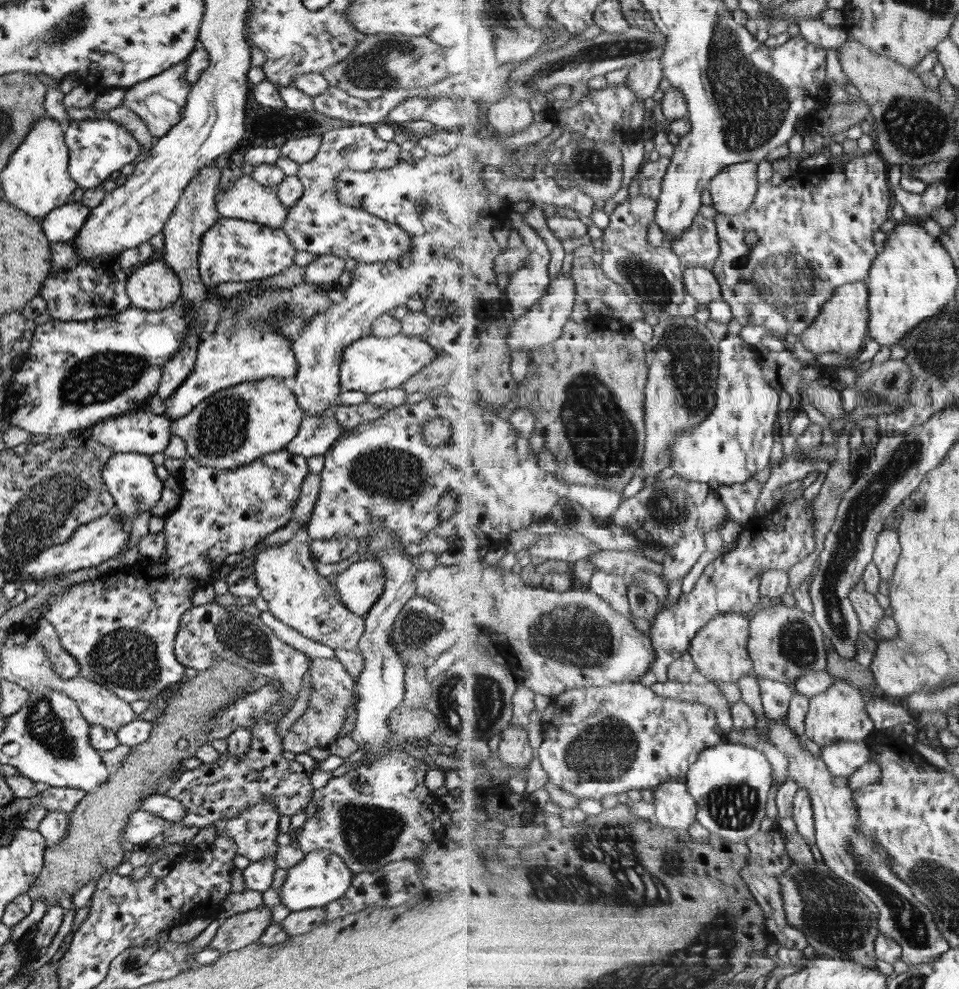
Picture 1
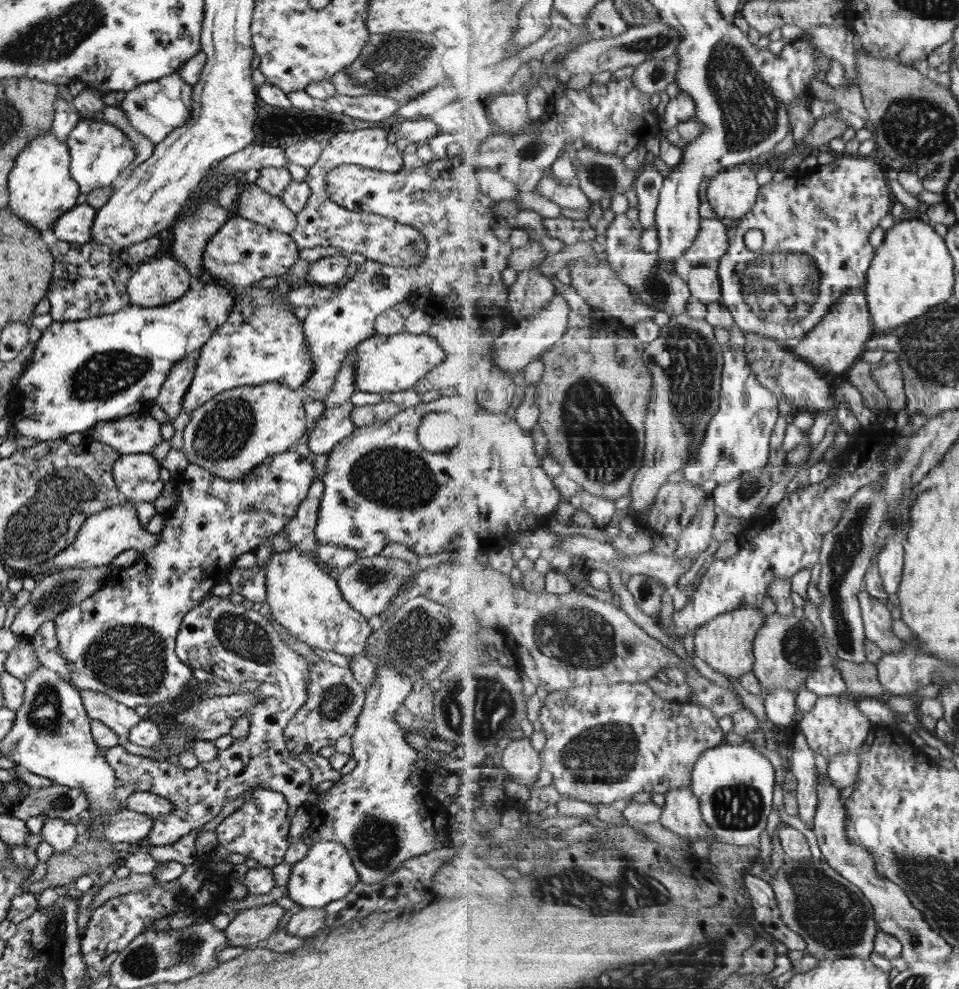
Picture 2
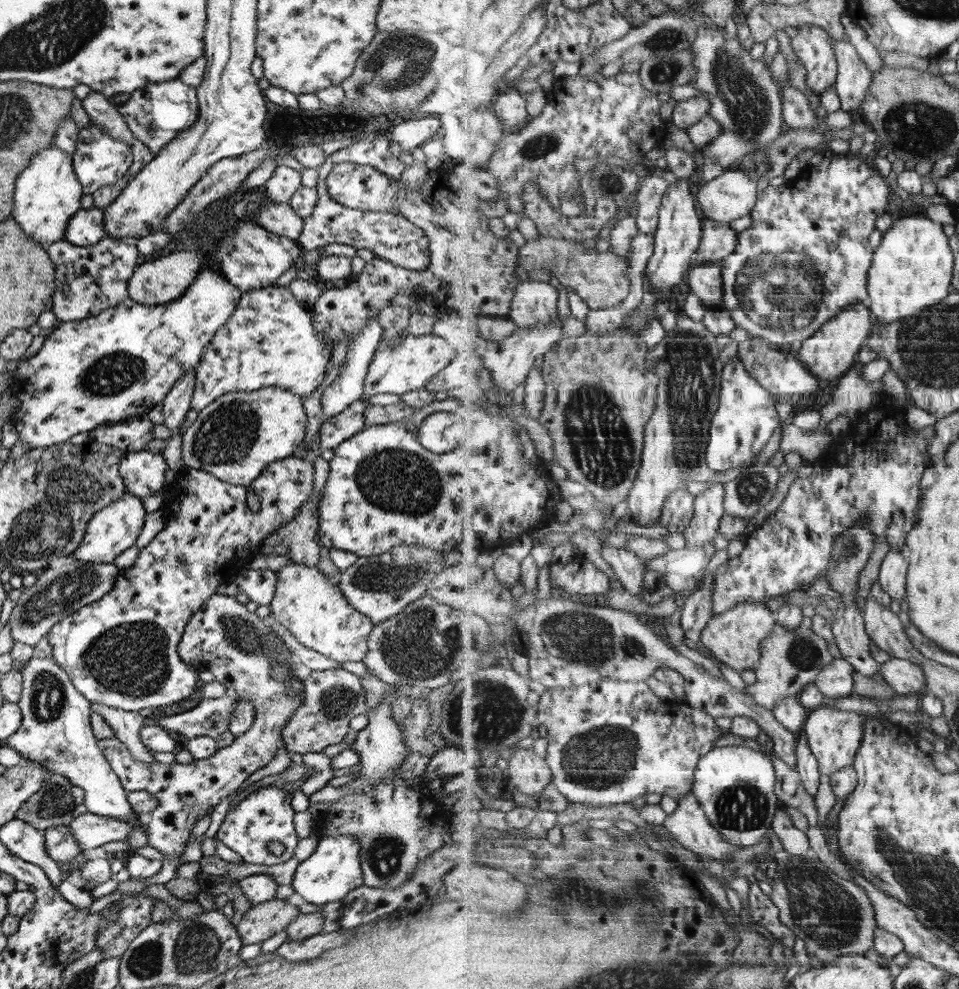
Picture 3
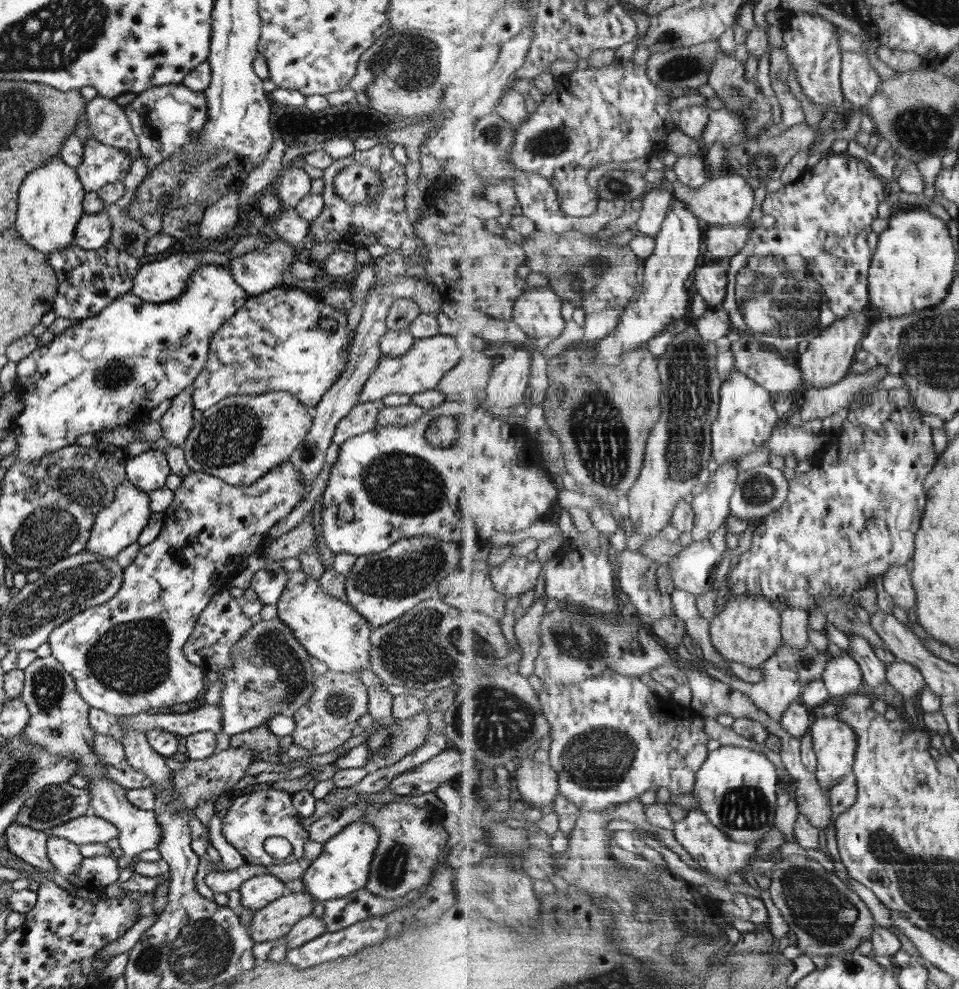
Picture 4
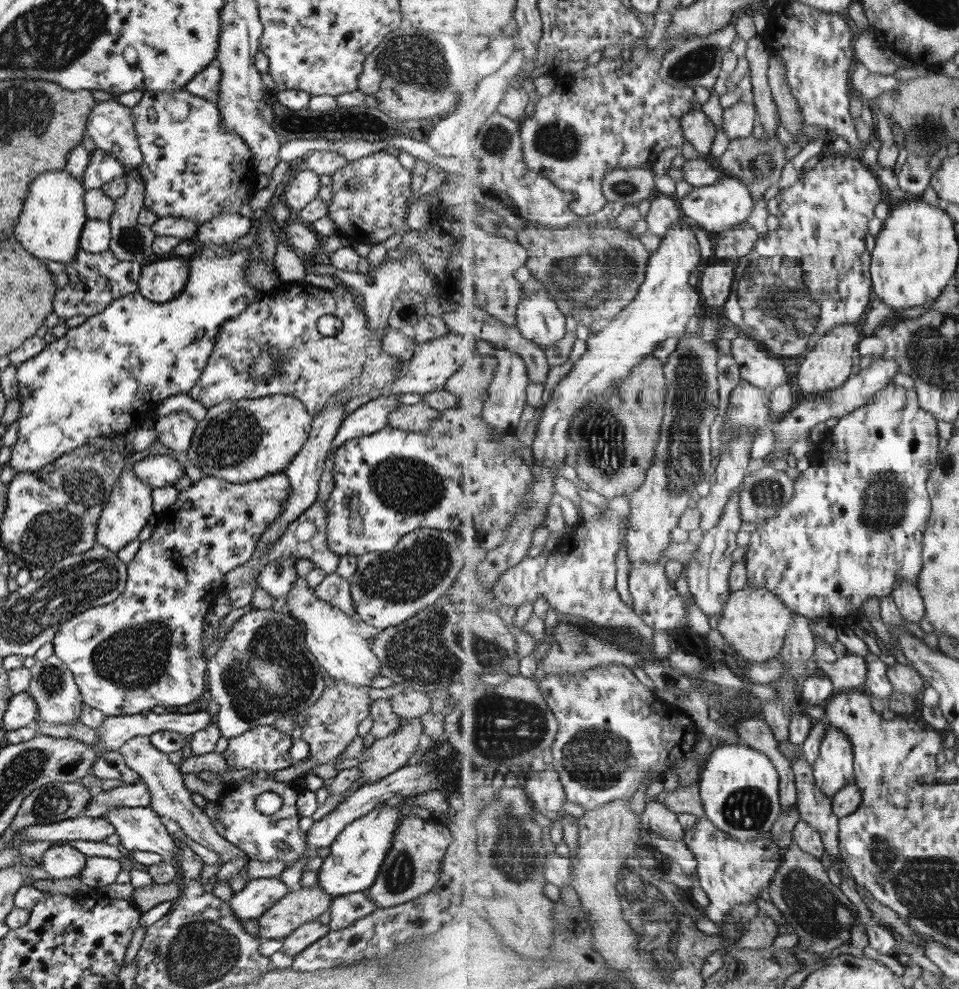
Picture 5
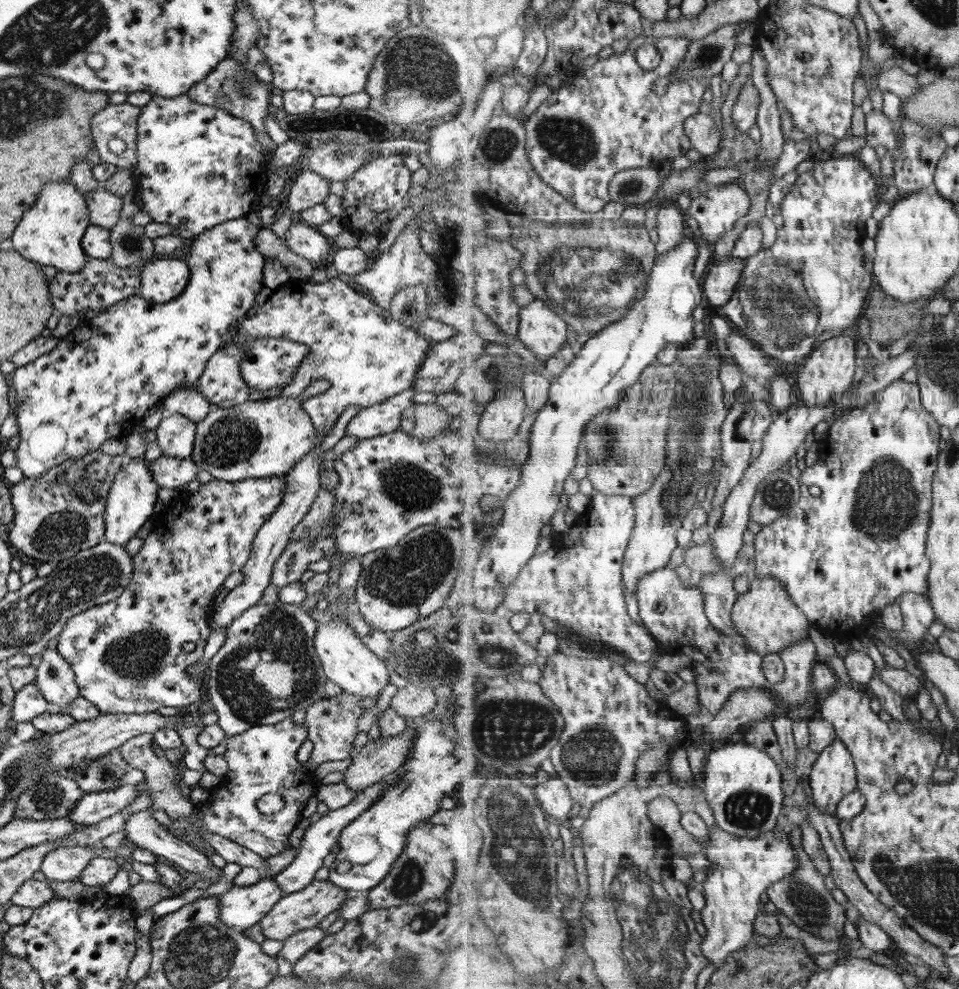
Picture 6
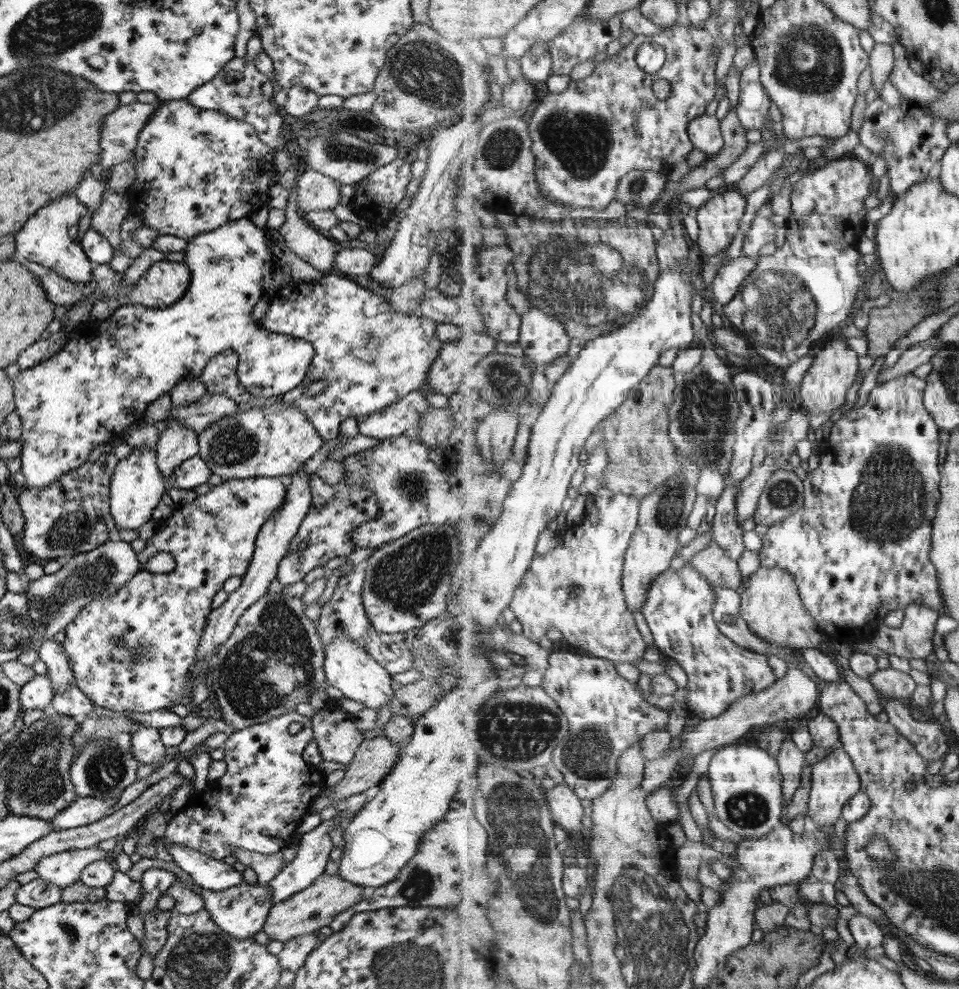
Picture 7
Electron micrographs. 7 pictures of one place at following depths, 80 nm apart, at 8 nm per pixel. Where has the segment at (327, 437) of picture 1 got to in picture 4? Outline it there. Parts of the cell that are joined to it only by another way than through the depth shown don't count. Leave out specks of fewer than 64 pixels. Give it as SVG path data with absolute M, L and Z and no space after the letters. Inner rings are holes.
M380 401L367 403L355 403L343 418L334 425L334 431L330 438L331 444L340 445L344 440L371 430L376 424L376 414L384 404Z

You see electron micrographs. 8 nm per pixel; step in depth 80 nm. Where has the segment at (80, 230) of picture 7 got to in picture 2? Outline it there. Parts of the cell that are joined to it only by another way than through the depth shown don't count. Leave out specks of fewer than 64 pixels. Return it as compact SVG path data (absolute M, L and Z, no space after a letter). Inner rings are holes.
M51 129L25 145L14 158L7 176L9 208L15 212L13 216L19 216L19 220L27 220L27 226L35 228L35 232L45 238L50 238L55 220L59 220L63 212L71 210L77 204L76 196L80 193L78 184L69 176L68 146Z

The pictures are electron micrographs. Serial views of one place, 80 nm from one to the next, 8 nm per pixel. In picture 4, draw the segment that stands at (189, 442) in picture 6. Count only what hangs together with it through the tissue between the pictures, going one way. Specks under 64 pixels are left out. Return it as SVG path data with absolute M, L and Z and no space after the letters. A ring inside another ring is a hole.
M191 387L180 390L170 400L170 407L165 411L158 422L160 429L172 446L183 446L188 430L193 426L191 419L192 394Z

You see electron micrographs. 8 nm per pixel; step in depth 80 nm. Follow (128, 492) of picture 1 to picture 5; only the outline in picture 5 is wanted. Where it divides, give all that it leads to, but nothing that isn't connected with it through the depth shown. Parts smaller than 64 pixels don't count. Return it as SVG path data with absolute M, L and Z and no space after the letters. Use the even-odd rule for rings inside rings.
M147 455L129 467L132 475L151 489L172 486L184 474L183 467L168 455Z

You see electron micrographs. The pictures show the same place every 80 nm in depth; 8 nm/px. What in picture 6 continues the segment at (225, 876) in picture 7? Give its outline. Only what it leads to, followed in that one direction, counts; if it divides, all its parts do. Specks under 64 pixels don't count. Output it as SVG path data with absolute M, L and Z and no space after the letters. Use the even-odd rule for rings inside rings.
M150 809L145 810L144 814L141 812L137 814L131 813L127 817L127 820L125 820L123 831L125 831L124 844L131 842L131 844L138 846L138 848L144 848L156 856L164 856L169 862L177 864L177 866L180 866L186 872L200 874L201 879L209 880L211 884L215 884L221 875L221 868L212 865L205 855L202 855L199 851L195 851L193 847L189 847L189 845L176 836L171 836L166 828L158 824L157 820L151 815Z

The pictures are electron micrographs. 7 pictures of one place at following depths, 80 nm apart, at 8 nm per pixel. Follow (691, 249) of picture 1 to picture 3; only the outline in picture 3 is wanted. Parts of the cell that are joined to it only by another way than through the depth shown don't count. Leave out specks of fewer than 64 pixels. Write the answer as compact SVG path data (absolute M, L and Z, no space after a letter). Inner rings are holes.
M703 220L704 237L701 246L695 256L692 257L692 266L703 264L706 260L714 264L721 263L722 260L733 254L739 244L739 233L723 222L715 220Z

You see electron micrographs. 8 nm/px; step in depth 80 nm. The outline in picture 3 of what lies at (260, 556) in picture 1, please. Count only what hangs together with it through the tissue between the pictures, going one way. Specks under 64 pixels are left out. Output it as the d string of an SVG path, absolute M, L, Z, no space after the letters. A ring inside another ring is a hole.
M289 561L276 571L276 583L269 608L278 621L299 644L335 660L343 662L363 660L366 638L375 624L357 612L341 594L341 591L315 567Z

